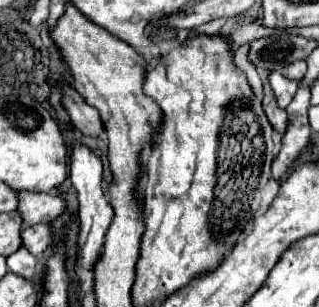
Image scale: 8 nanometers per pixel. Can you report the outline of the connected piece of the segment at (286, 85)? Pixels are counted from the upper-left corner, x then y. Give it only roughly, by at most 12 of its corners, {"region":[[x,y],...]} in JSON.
{"region":[[270,74],[280,108],[286,108],[300,86],[298,80]]}

